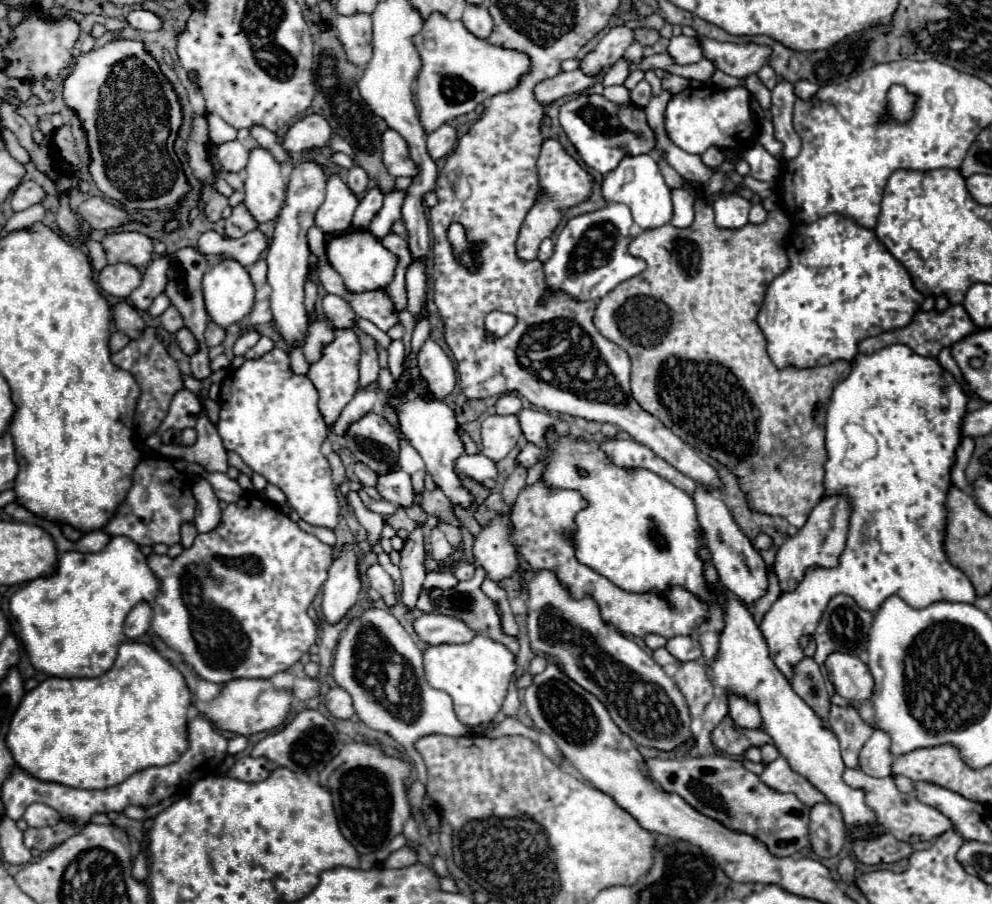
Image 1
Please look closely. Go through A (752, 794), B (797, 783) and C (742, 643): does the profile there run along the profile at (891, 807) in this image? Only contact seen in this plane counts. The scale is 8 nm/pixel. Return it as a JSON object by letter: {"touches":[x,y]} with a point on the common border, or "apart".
{"A":"apart","B":"apart","C":{"touches":[863,794]}}

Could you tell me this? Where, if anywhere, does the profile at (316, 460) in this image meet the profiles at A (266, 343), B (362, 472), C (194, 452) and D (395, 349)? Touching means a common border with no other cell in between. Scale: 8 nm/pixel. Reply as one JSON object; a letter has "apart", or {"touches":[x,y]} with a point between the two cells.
{"A":{"touches":[260,356]},"B":"apart","C":{"touches":[220,438]},"D":"apart"}

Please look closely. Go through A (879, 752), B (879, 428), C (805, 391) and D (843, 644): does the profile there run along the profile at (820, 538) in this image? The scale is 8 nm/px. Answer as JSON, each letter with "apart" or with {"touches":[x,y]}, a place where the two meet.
{"A":"apart","B":{"touches":[842,550]},"C":{"touches":[810,512]},"D":"apart"}

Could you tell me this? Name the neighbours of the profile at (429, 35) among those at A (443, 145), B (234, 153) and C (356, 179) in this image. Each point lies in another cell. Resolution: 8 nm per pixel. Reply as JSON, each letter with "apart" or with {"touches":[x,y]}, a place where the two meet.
{"A":{"touches":[437,127]},"B":"apart","C":"apart"}

